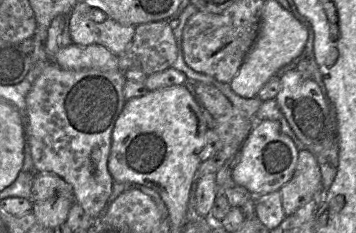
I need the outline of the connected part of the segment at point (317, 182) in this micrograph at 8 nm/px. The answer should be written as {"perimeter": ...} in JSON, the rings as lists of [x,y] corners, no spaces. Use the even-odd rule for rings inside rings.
{"perimeter":[[[304,149],[298,159],[292,178],[280,189],[285,215],[291,215],[322,188],[322,176],[315,156]]]}

